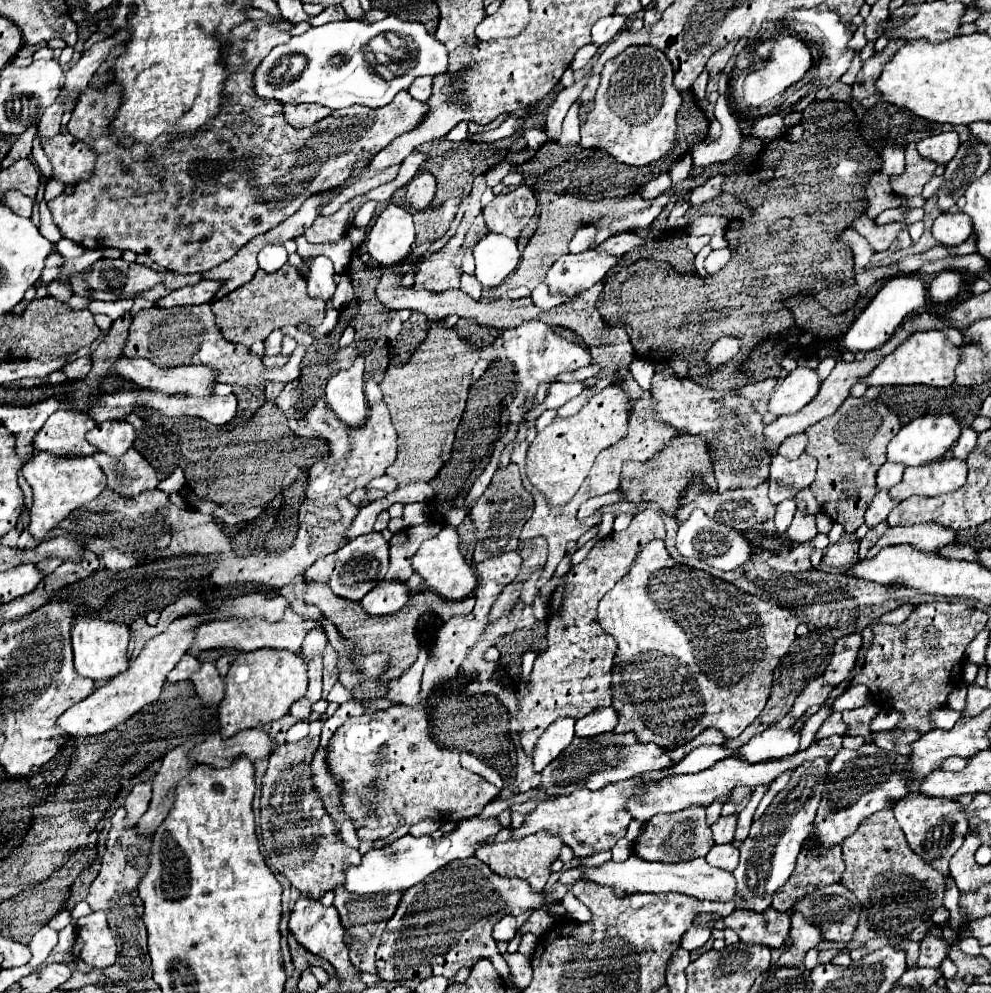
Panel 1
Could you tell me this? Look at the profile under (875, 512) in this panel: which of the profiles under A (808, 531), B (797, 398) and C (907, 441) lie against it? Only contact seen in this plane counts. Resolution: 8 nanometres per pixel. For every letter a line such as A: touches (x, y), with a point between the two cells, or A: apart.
A: apart
B: apart
C: apart

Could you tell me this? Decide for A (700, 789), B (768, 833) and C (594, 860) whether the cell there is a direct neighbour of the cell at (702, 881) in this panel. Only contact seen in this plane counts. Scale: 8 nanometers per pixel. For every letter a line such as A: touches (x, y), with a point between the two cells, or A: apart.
A: apart
B: touches (738, 891)
C: touches (596, 866)

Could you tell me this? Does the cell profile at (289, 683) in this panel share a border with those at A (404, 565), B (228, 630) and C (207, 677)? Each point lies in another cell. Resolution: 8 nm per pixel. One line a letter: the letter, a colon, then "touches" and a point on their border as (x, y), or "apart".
A: apart
B: touches (268, 647)
C: touches (223, 691)

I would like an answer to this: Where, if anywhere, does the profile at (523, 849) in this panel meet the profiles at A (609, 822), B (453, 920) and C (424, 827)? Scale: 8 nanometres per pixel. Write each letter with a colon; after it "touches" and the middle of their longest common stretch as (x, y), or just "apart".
A: touches (539, 832)
B: touches (508, 876)
C: apart

